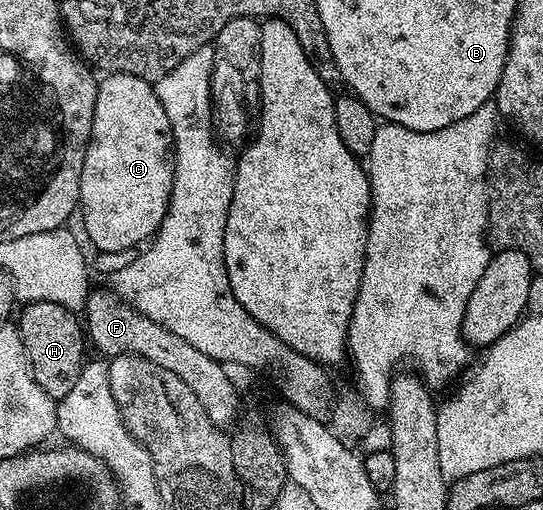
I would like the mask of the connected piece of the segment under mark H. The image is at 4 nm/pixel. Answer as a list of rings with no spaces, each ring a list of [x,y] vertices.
[[[29,302],[23,307],[18,325],[24,351],[28,357],[28,367],[37,384],[54,400],[66,396],[74,384],[78,384],[78,376],[86,365],[86,330],[81,319],[62,304],[49,302]]]

